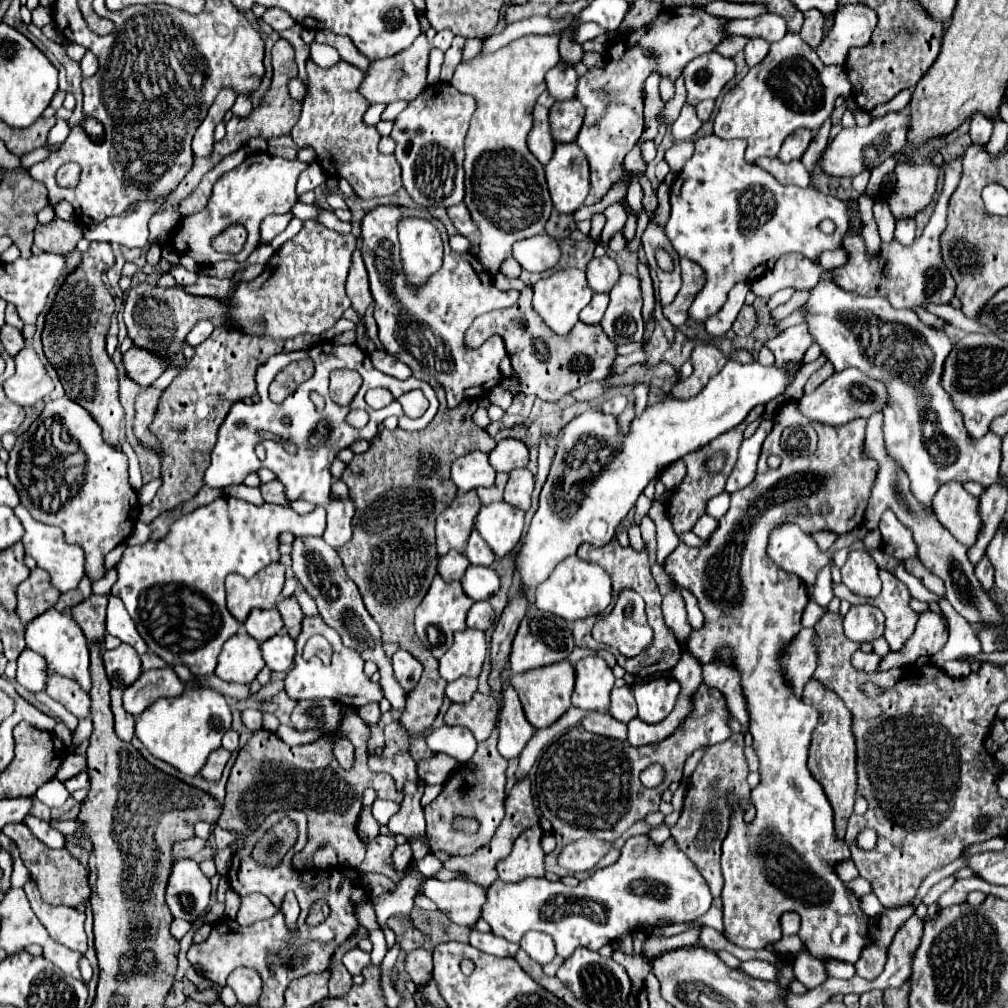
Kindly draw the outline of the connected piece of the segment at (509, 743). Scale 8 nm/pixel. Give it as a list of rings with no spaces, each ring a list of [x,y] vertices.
[[[507,686],[503,690],[503,706],[499,716],[499,752],[507,760],[517,758],[533,734],[535,728],[527,722],[517,692],[513,686]]]

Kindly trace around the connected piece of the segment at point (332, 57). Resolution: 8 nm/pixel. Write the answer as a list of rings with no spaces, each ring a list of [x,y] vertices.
[[[313,42],[313,44],[311,44],[311,60],[313,60],[315,64],[319,64],[321,68],[331,68],[331,66],[335,66],[341,58],[339,58],[339,54],[337,54],[337,50],[335,50],[333,46]]]

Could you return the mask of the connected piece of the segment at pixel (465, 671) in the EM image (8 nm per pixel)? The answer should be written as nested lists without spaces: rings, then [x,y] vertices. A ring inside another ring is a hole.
[[[467,628],[455,634],[451,650],[439,660],[441,678],[453,682],[461,676],[479,676],[483,660],[487,656],[487,642],[481,630]]]

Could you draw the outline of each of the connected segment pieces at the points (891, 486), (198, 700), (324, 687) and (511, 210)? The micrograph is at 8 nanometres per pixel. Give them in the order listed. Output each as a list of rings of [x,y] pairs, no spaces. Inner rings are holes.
[[[873,414],[867,422],[867,430],[865,430],[865,444],[863,444],[863,454],[865,458],[873,458],[879,464],[877,470],[877,478],[873,482],[873,490],[871,490],[871,498],[869,498],[869,506],[865,510],[865,520],[863,526],[867,530],[875,530],[879,524],[879,518],[885,510],[893,510],[895,516],[911,530],[915,544],[917,544],[917,556],[919,560],[933,572],[937,574],[945,586],[947,586],[947,600],[951,602],[951,606],[973,626],[973,628],[981,628],[983,624],[987,626],[997,626],[1005,620],[1003,610],[989,598],[989,594],[981,588],[979,580],[975,578],[973,572],[973,564],[967,558],[967,546],[963,546],[949,530],[945,530],[945,526],[941,526],[941,522],[933,516],[933,512],[923,506],[921,502],[915,500],[911,488],[909,488],[909,478],[905,474],[905,470],[901,470],[899,462],[895,458],[889,456],[887,448],[885,448],[885,440],[883,440],[883,414]]]
[[[189,688],[179,698],[161,698],[135,722],[135,736],[159,760],[187,776],[197,776],[207,756],[221,746],[223,734],[231,728],[231,710],[225,698],[207,688]]]
[[[303,616],[303,622],[301,622],[301,634],[297,638],[297,654],[295,654],[295,664],[293,668],[289,670],[287,678],[285,678],[285,690],[289,694],[289,698],[293,700],[315,700],[315,698],[331,698],[331,700],[337,700],[339,704],[343,706],[349,706],[349,708],[361,708],[365,704],[371,704],[371,702],[379,702],[383,698],[381,694],[381,686],[379,684],[373,684],[365,674],[363,674],[363,658],[351,650],[351,648],[345,648],[341,644],[341,638],[339,634],[329,628],[321,616]],[[315,634],[321,634],[325,636],[331,644],[333,644],[333,662],[329,666],[323,666],[321,662],[307,662],[301,658],[301,652],[303,652],[303,646],[305,642],[315,636]]]
[[[523,36],[511,44],[499,48],[493,54],[479,54],[473,60],[461,62],[455,68],[451,84],[471,94],[477,102],[477,110],[471,118],[471,126],[465,138],[465,204],[471,212],[473,222],[479,228],[479,262],[489,274],[495,274],[505,258],[511,256],[511,246],[517,240],[543,234],[549,214],[553,210],[551,196],[545,182],[545,172],[541,162],[533,158],[527,148],[527,134],[533,128],[531,108],[539,94],[545,90],[545,72],[559,62],[559,36]]]

